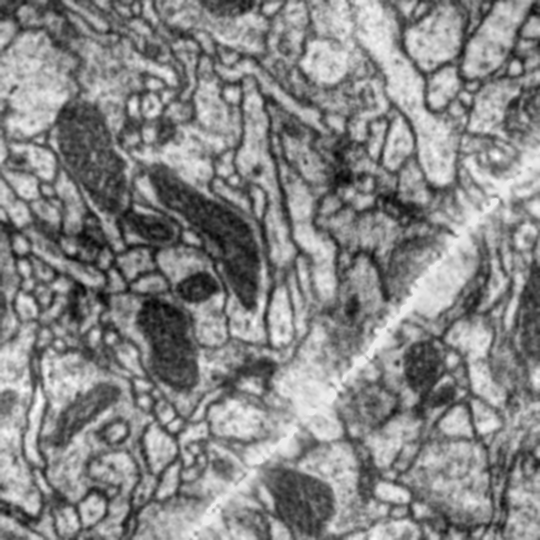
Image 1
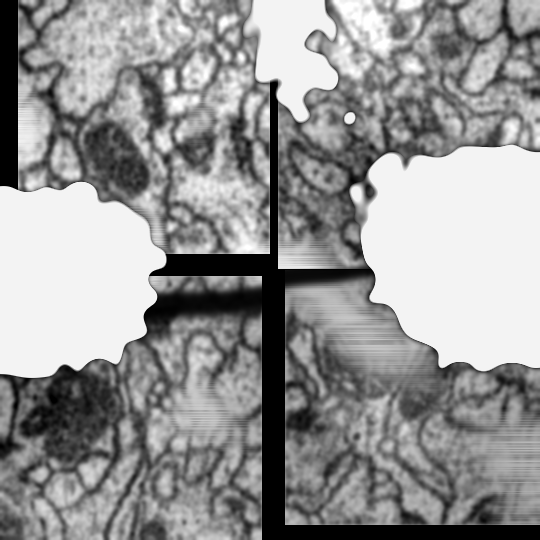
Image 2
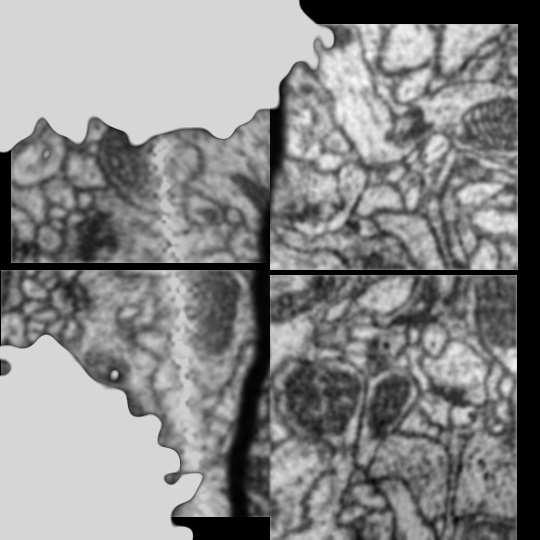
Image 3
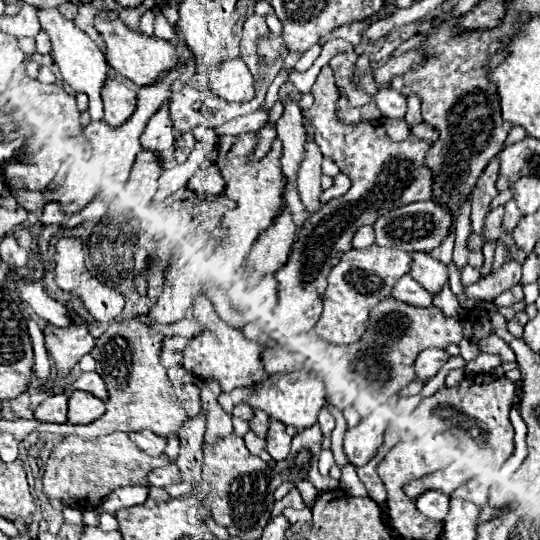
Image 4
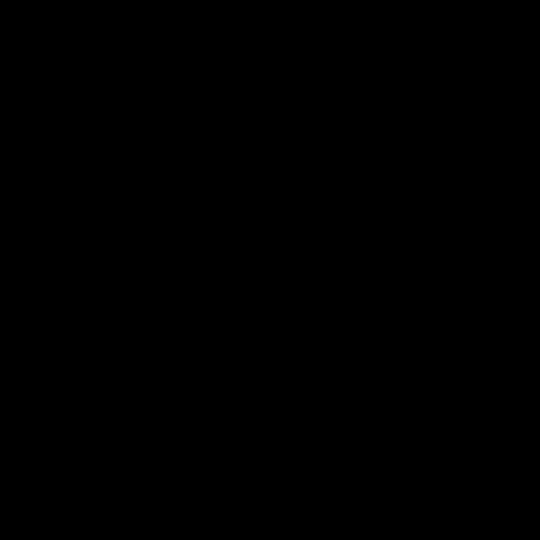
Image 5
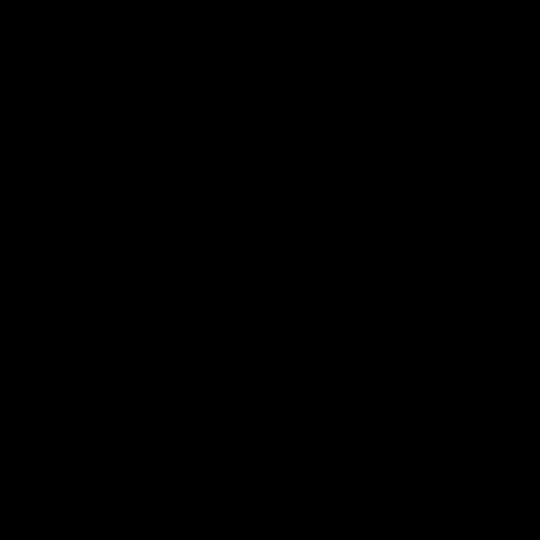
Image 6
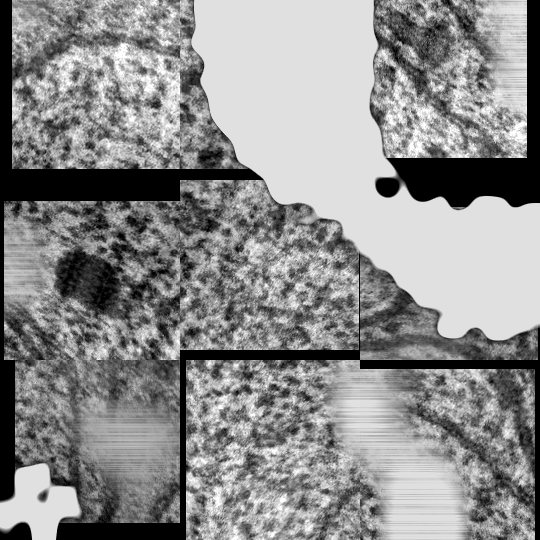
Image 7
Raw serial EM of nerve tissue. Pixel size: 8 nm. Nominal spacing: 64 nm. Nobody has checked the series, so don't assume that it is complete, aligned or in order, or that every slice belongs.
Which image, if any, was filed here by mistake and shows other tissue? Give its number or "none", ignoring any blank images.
7

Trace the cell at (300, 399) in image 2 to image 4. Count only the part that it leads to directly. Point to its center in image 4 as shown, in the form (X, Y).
(277, 444)

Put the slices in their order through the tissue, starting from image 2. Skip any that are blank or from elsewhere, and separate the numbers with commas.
2, 3, 1, 4

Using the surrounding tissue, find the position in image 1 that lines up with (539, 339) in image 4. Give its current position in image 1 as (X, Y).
(19, 316)

